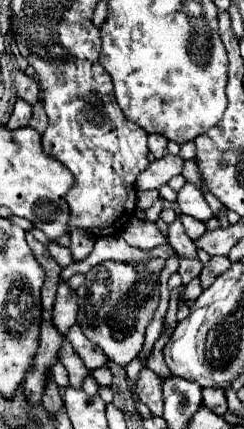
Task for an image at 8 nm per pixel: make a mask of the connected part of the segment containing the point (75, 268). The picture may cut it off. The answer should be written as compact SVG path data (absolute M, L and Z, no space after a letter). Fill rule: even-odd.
M122 235L98 237L96 245L94 245L94 251L84 261L78 261L78 263L62 269L60 279L70 279L74 273L86 273L90 267L96 267L106 259L114 259L114 261L140 261L140 259L148 259L148 257L168 259L172 253L174 251L172 251L170 245L160 245L160 247L154 247L150 251L140 251L136 247L130 247L122 239Z

